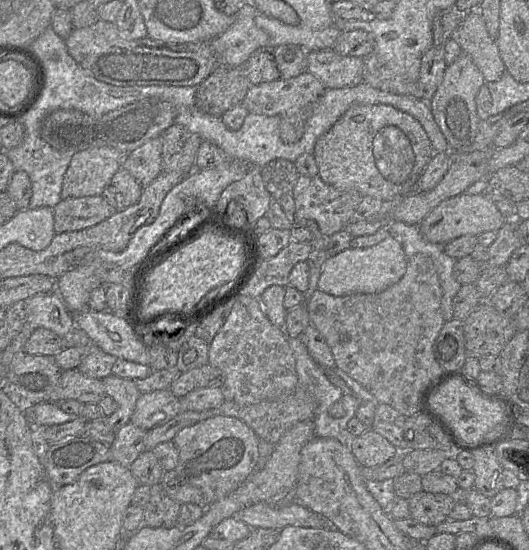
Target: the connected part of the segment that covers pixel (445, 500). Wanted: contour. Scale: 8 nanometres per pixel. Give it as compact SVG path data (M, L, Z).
M423 490L408 500L410 517L425 525L437 526L448 520L455 502L450 495L435 494Z

